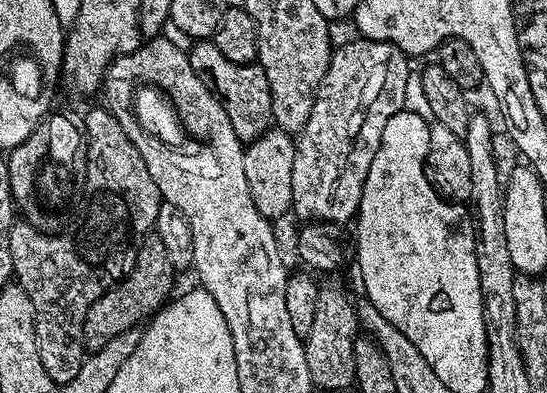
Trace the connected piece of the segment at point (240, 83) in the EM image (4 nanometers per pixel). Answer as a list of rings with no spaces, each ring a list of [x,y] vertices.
[[[211,39],[193,43],[187,49],[190,66],[194,66],[194,74],[206,82],[206,86],[222,102],[222,110],[226,110],[234,132],[242,142],[251,142],[262,133],[273,127],[272,99],[270,98],[270,82],[266,82],[266,74],[259,63],[239,64],[230,62],[230,58],[222,55],[222,50],[214,46]]]

